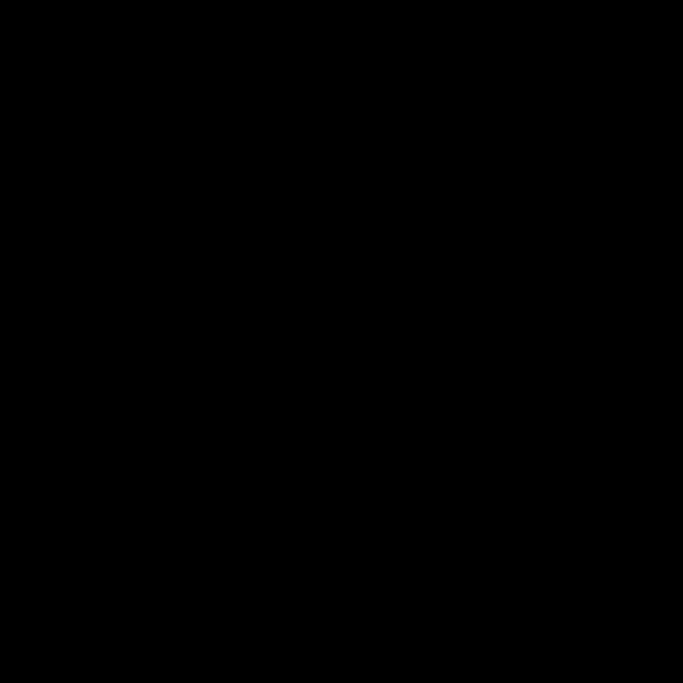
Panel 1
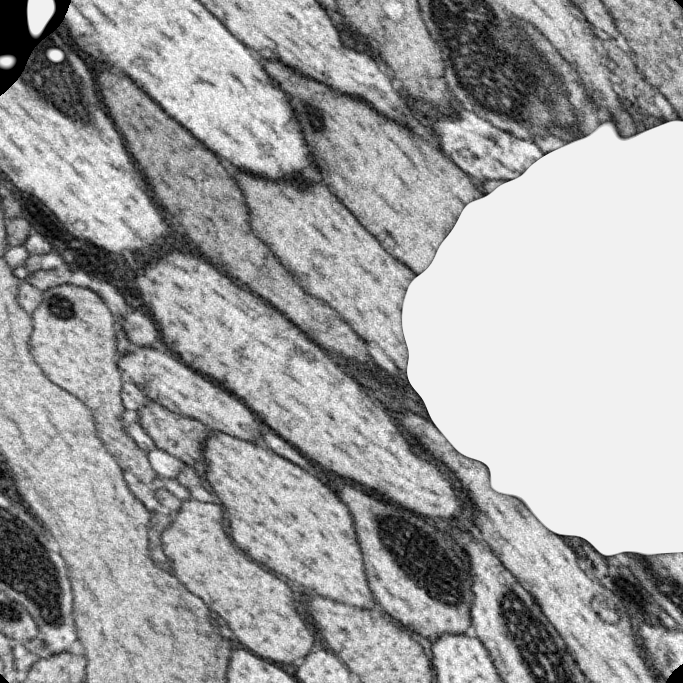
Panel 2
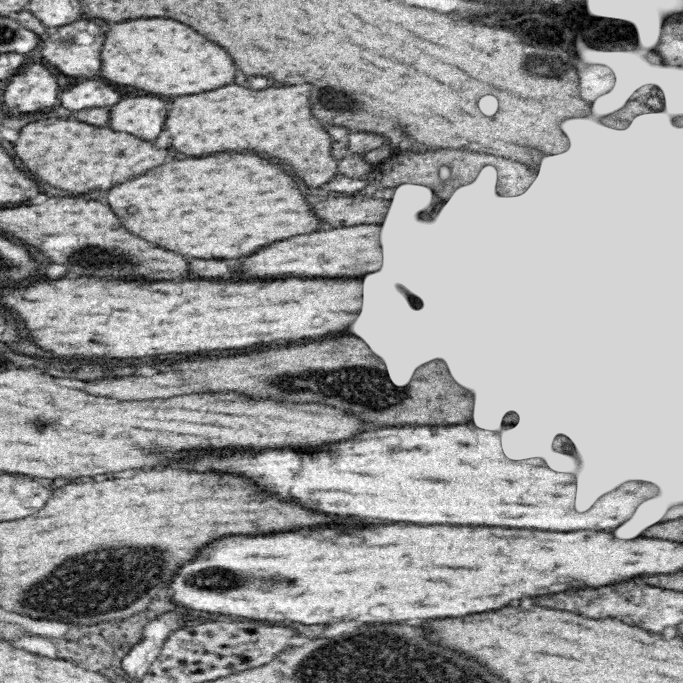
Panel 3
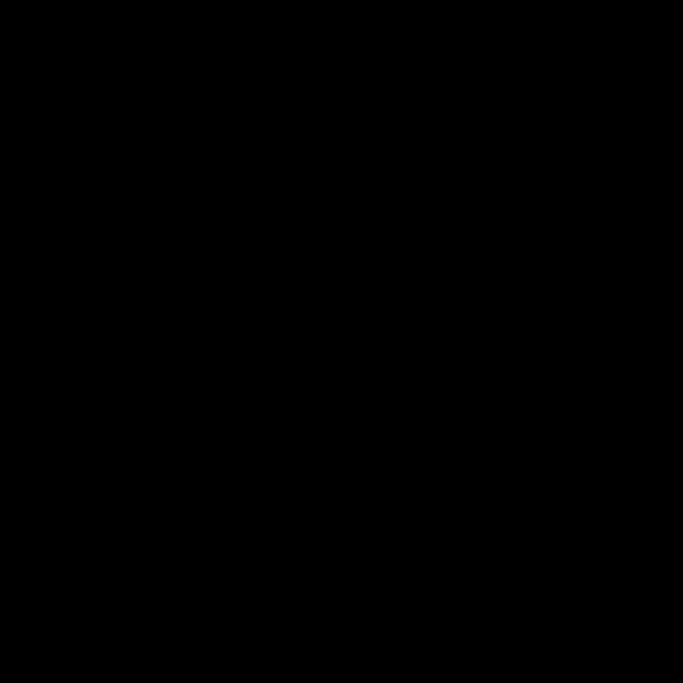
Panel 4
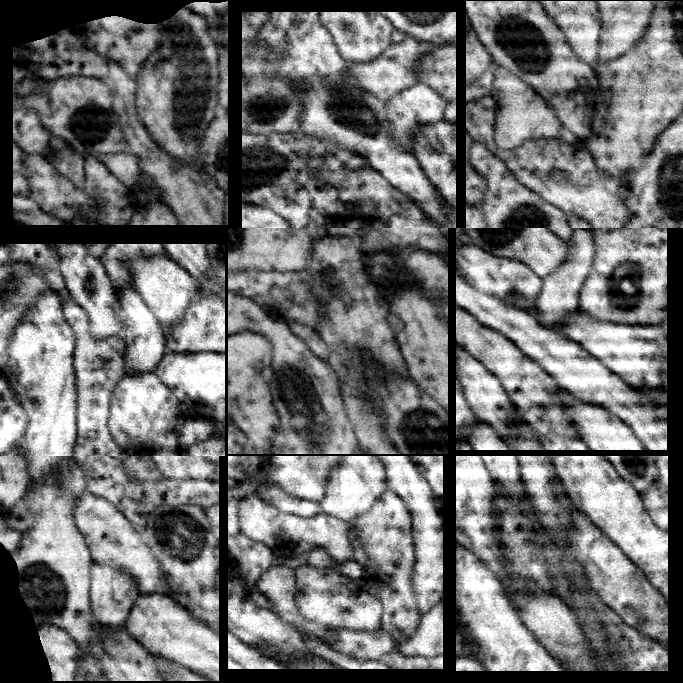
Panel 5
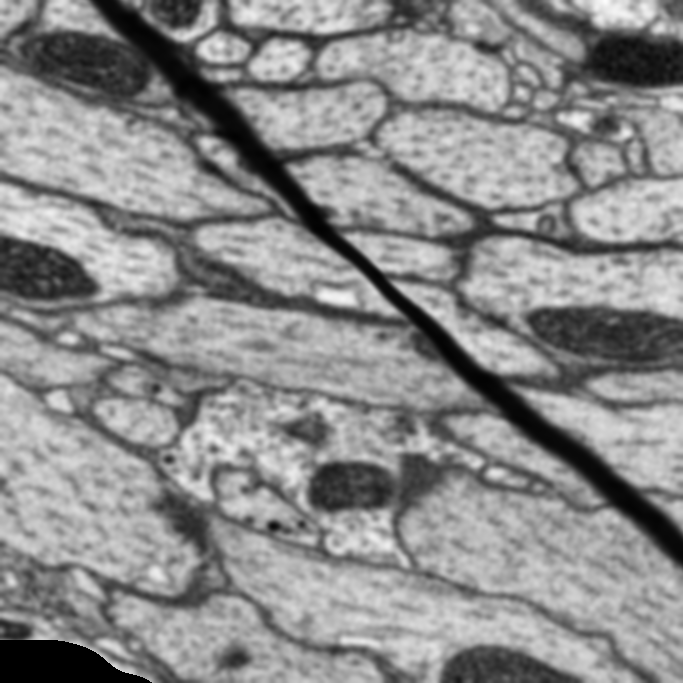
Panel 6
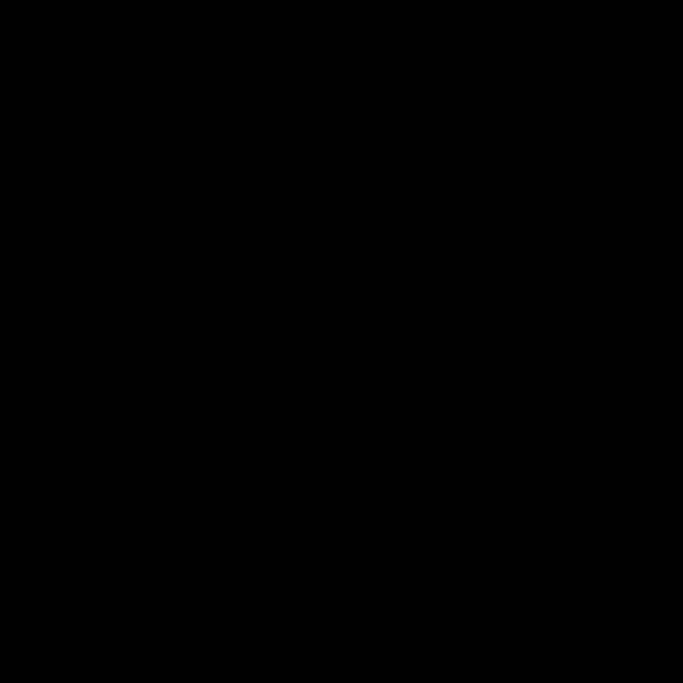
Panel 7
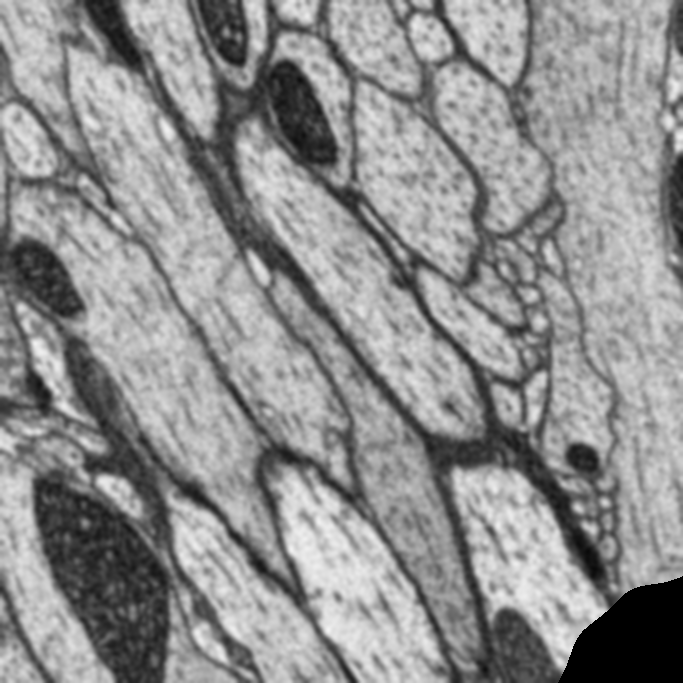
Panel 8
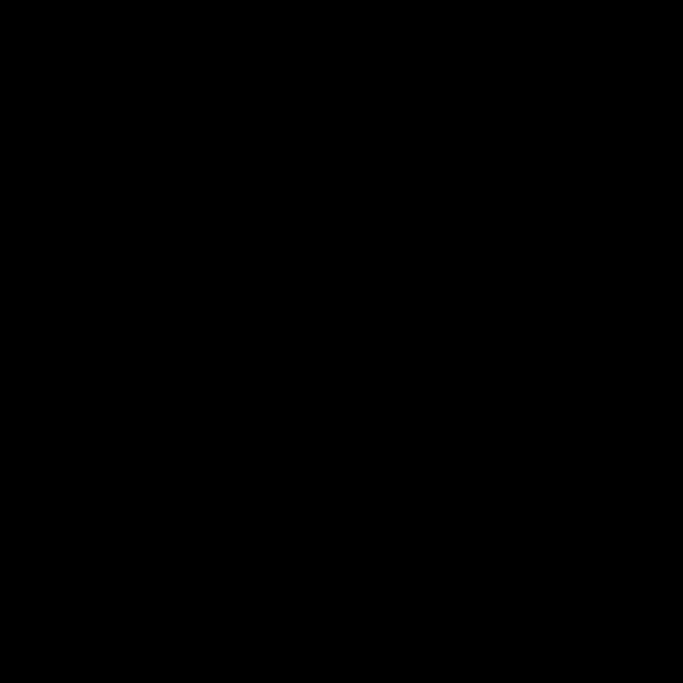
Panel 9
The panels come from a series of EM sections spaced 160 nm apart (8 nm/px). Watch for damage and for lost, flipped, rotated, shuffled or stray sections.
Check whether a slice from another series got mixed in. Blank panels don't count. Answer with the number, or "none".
5

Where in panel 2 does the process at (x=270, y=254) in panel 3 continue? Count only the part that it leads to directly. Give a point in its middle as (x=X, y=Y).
(x=163, y=379)

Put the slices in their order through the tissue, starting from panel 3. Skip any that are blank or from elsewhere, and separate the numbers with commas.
3, 8, 2, 6

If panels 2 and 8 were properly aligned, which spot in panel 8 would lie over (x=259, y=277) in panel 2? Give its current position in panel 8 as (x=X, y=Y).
(x=396, y=445)

